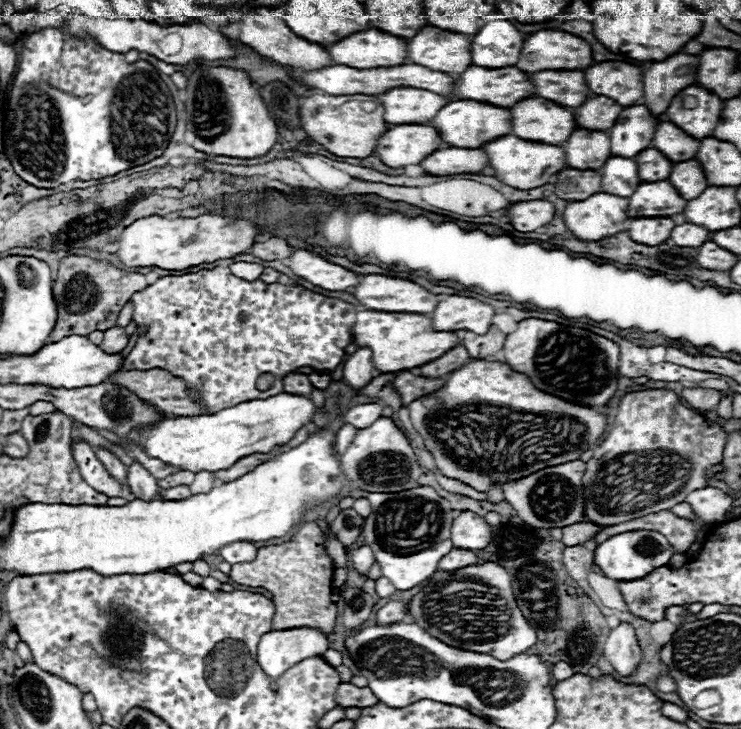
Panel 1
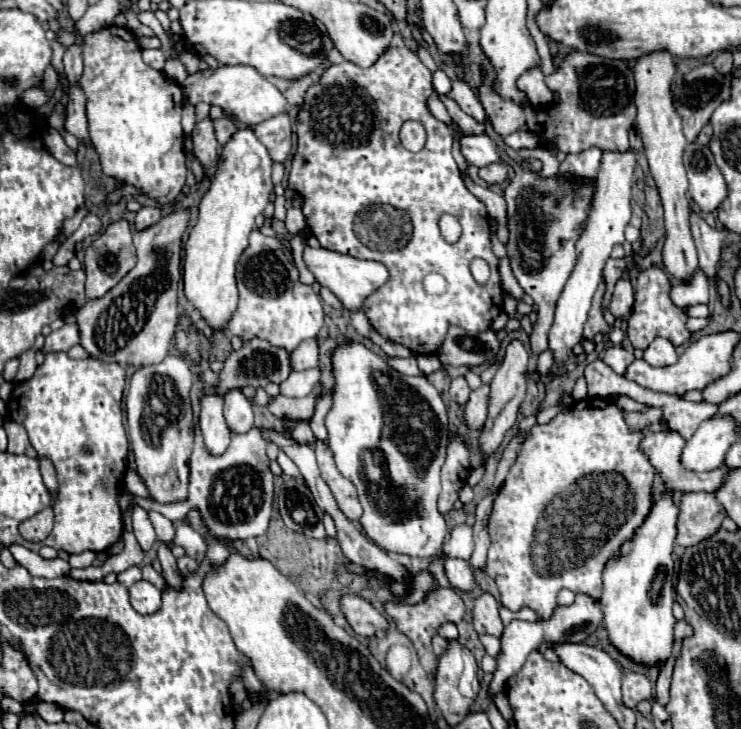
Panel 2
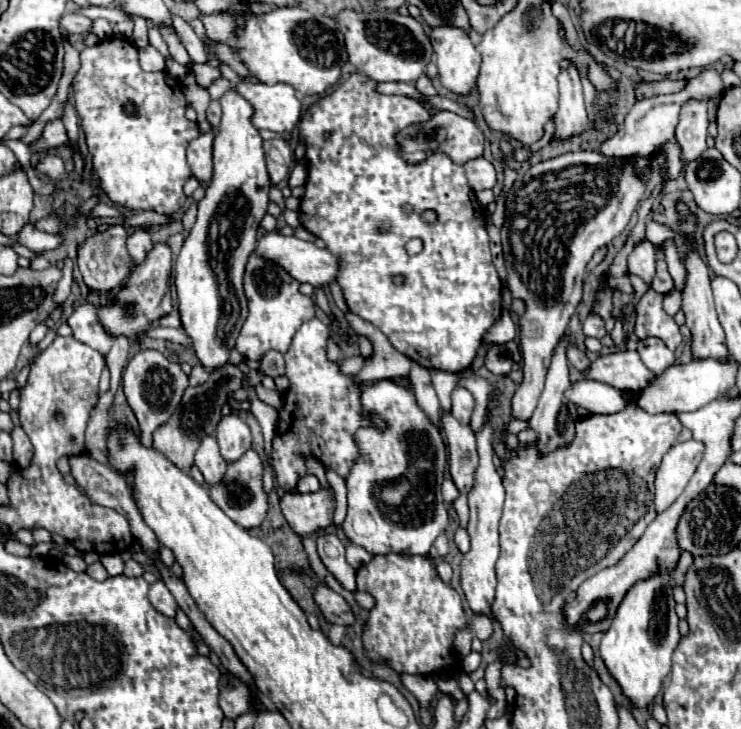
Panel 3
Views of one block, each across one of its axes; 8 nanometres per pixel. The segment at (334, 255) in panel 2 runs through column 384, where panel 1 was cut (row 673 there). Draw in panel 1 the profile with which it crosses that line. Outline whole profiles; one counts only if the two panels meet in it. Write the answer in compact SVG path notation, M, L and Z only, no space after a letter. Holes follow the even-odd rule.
M288 628L286 632L270 630L266 632L258 642L258 664L270 678L282 676L288 668L292 668L296 662L310 658L310 656L322 656L328 650L328 636L316 628Z

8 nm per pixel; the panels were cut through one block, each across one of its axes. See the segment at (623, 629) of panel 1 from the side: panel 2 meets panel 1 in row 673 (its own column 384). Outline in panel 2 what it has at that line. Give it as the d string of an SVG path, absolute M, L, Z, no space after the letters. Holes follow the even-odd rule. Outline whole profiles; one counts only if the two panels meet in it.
M356 594L342 596L342 610L352 630L360 636L376 636L388 630L386 618L362 596L356 596Z

